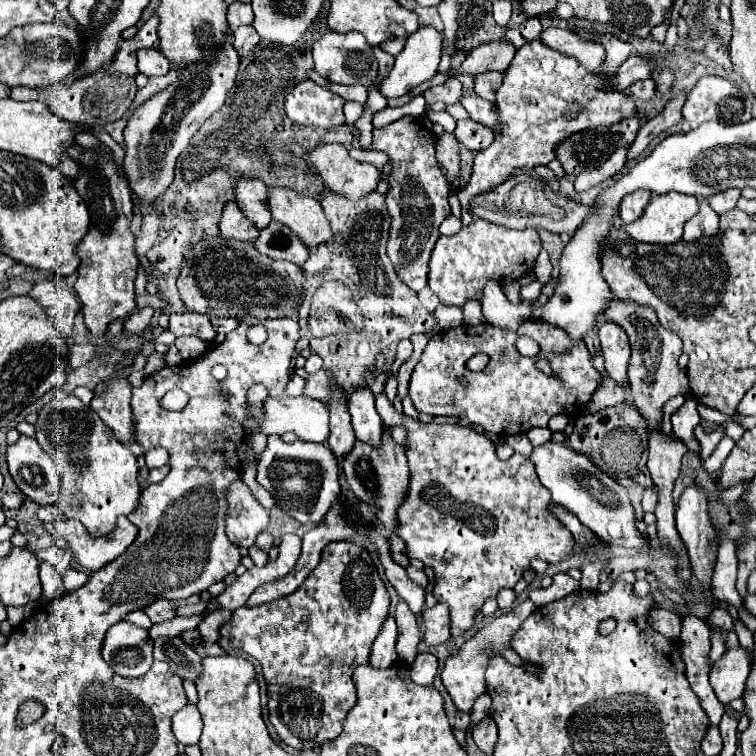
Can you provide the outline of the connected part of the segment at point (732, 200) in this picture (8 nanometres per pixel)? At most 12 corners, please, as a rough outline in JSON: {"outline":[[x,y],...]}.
{"outline":[[728,188],[710,196],[716,214],[736,208],[740,190]]}

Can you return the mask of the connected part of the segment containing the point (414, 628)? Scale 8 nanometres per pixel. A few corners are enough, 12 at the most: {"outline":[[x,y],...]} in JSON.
{"outline":[[398,602],[398,660],[412,664],[418,654],[420,628],[408,604]]}

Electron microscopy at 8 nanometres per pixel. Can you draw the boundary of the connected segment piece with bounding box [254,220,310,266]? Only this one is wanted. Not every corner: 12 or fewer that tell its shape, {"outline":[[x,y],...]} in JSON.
{"outline":[[276,220],[260,230],[254,246],[272,260],[302,266],[310,250]]}

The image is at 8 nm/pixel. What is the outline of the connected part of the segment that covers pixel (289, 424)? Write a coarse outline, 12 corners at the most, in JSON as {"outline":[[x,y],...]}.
{"outline":[[308,396],[246,404],[244,436],[294,432],[326,444],[328,406]]}

